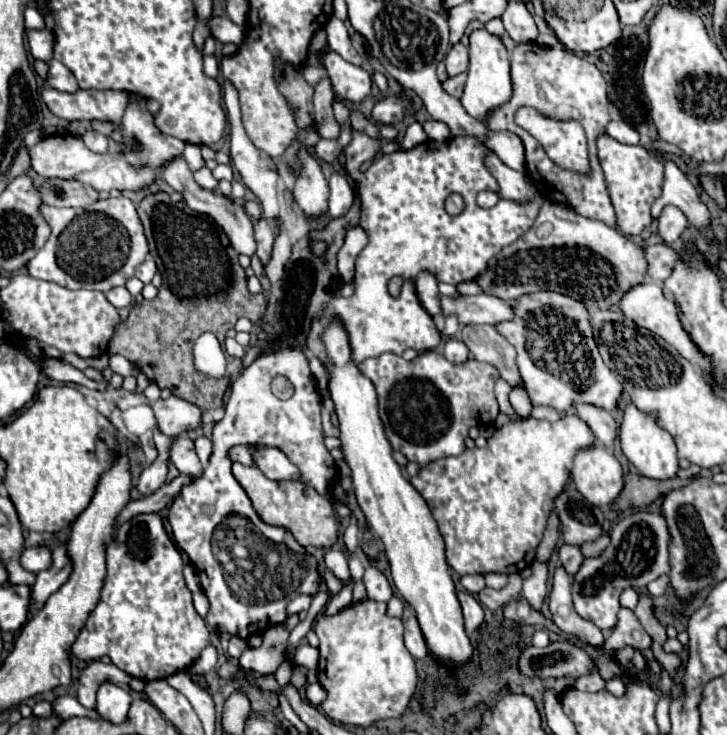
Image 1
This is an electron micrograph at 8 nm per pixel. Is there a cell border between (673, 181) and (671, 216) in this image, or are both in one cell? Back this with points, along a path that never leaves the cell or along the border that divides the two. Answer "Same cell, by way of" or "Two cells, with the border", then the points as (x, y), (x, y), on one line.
Two cells, with the border (655, 222), (666, 205), (675, 205), (686, 214), (689, 226)

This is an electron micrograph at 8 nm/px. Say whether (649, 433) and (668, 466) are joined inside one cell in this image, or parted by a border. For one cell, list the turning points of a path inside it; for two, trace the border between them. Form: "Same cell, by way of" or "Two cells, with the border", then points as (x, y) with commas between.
Same cell, by way of (671, 464)

